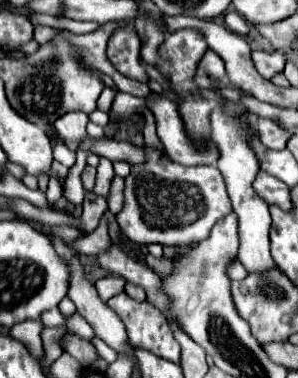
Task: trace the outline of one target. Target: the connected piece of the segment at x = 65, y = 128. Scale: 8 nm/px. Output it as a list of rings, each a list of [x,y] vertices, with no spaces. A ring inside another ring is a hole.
[[[71,111],[71,113],[67,113],[67,115],[61,115],[53,125],[55,125],[55,129],[59,131],[59,135],[63,137],[63,141],[67,143],[67,147],[71,149],[71,151],[77,151],[77,147],[79,147],[79,143],[83,141],[83,137],[87,135],[87,131],[85,131],[85,125],[87,125],[87,113],[83,113],[83,111]]]

